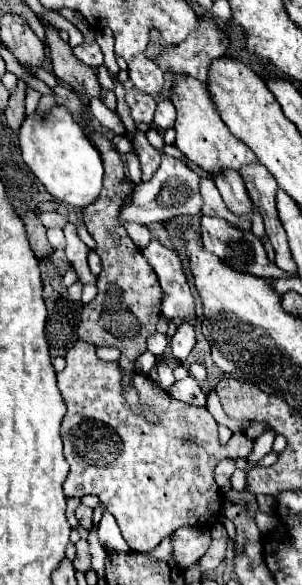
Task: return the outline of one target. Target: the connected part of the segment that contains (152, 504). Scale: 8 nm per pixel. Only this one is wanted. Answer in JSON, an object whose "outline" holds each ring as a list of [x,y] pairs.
{"outline":[[[77,340],[73,348],[65,354],[65,368],[57,374],[57,384],[63,400],[67,402],[67,414],[61,424],[61,436],[65,444],[65,458],[71,466],[69,476],[63,484],[65,496],[81,498],[85,494],[95,494],[111,512],[121,528],[121,534],[133,552],[149,552],[165,536],[171,536],[181,526],[207,524],[213,510],[221,510],[221,492],[213,480],[213,470],[221,458],[249,456],[253,450],[251,438],[245,434],[233,434],[227,446],[219,444],[217,422],[205,408],[189,406],[171,398],[167,392],[157,390],[147,376],[135,374],[135,388],[139,390],[141,410],[149,406],[157,416],[159,424],[149,424],[141,412],[135,416],[127,412],[121,384],[123,370],[115,362],[103,362],[95,356],[95,346]]]}

